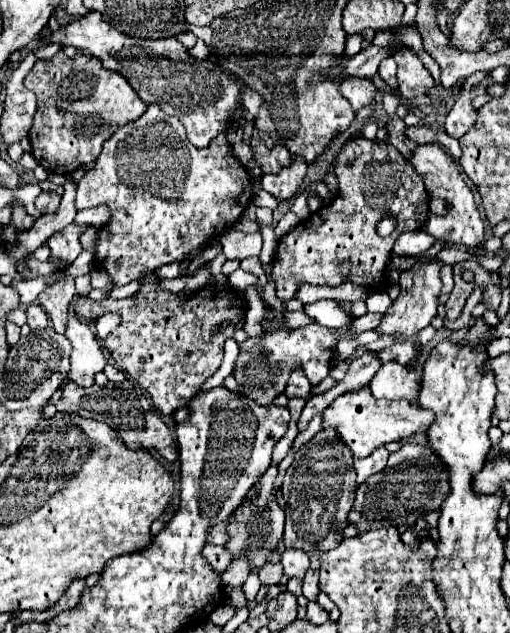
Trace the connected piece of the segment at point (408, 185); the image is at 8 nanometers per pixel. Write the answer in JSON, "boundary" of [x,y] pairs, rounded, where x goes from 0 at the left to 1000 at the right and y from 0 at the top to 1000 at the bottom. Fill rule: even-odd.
{"boundary":[[[712,215],[686,220],[673,229],[657,261],[657,278],[665,284],[657,316],[614,335],[547,379],[535,436],[541,466],[553,477],[578,471],[590,449],[665,452],[688,442],[731,461],[755,458],[763,452],[759,420],[771,382],[786,367],[829,360],[841,344],[841,306],[829,281],[814,272],[806,256],[759,224],[720,221]],[[755,338],[767,338],[778,348],[778,357],[767,373],[747,376],[739,354]],[[673,411],[688,414],[680,436],[665,430],[665,414]]]}

